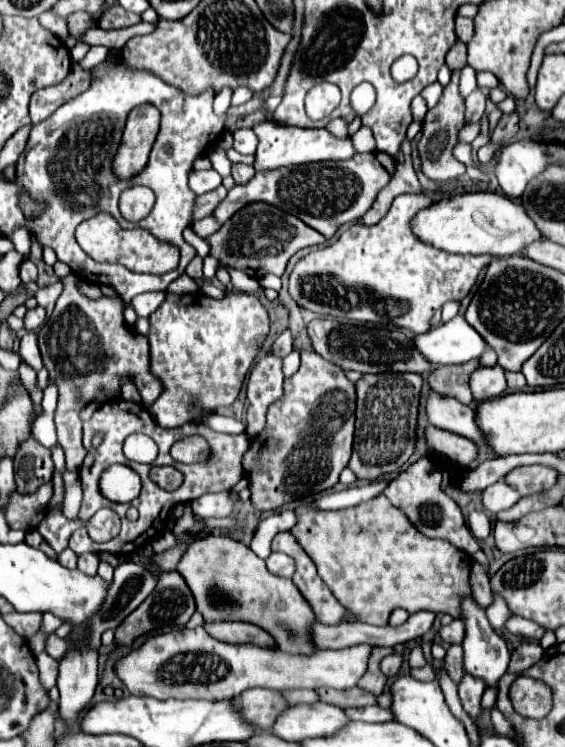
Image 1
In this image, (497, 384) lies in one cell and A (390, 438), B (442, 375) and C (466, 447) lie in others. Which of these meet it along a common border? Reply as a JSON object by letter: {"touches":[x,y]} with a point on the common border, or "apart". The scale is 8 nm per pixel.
{"A":"apart","B":{"touches":[470,386]},"C":"apart"}

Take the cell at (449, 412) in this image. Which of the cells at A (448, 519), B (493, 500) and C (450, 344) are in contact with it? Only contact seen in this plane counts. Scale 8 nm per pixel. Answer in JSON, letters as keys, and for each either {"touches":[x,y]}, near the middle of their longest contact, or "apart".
{"A":"apart","B":"apart","C":"apart"}

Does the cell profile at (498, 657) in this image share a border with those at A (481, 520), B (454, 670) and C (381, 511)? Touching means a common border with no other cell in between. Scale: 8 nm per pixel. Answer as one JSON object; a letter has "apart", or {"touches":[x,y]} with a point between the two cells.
{"A":"apart","B":{"touches":[462,658]},"C":{"touches":[459,604]}}

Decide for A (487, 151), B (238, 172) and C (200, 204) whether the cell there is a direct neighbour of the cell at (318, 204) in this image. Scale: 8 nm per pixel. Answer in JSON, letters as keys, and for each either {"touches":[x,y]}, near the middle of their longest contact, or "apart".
{"A":"apart","B":{"touches":[247,181]},"C":{"touches":[219,203]}}

